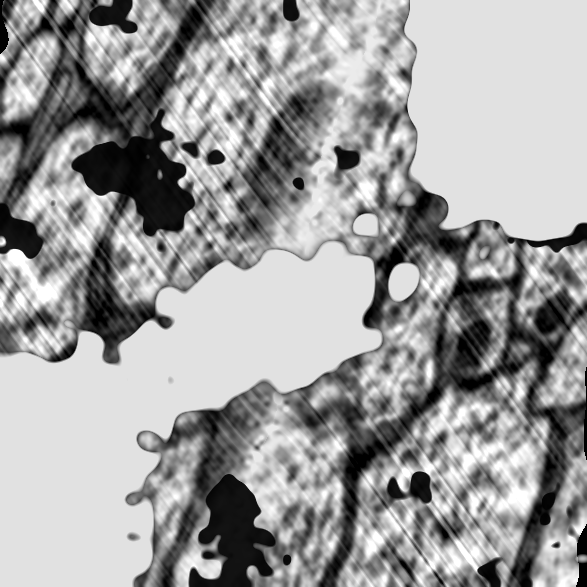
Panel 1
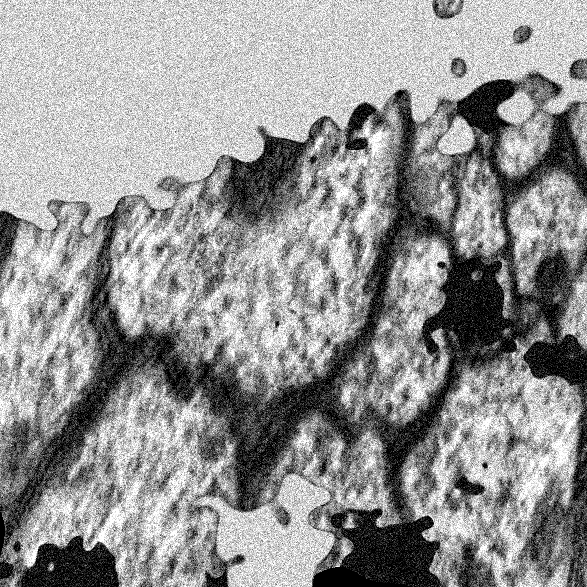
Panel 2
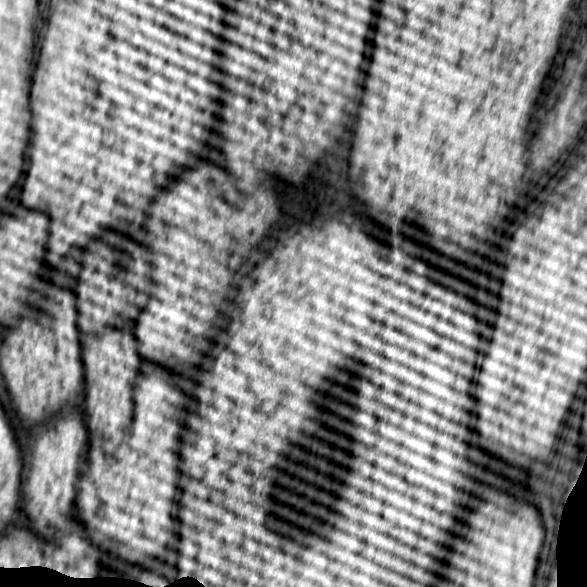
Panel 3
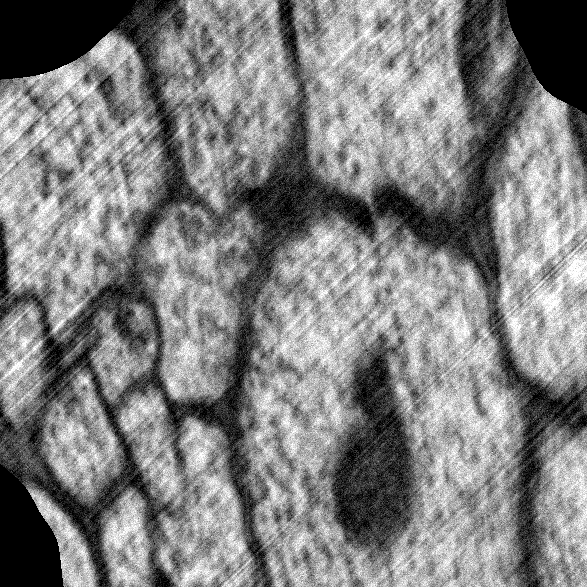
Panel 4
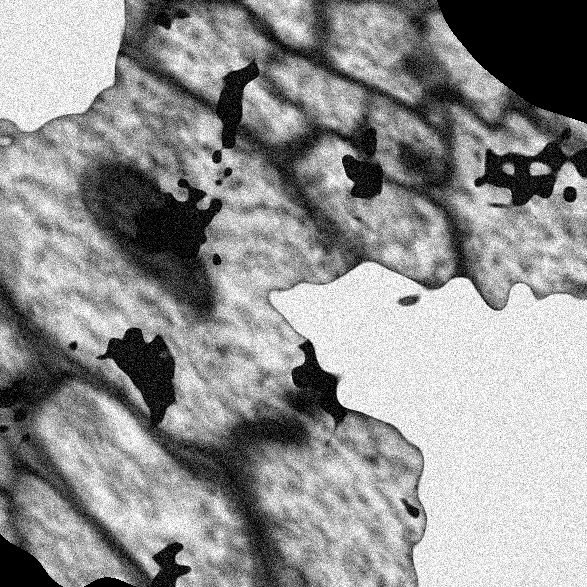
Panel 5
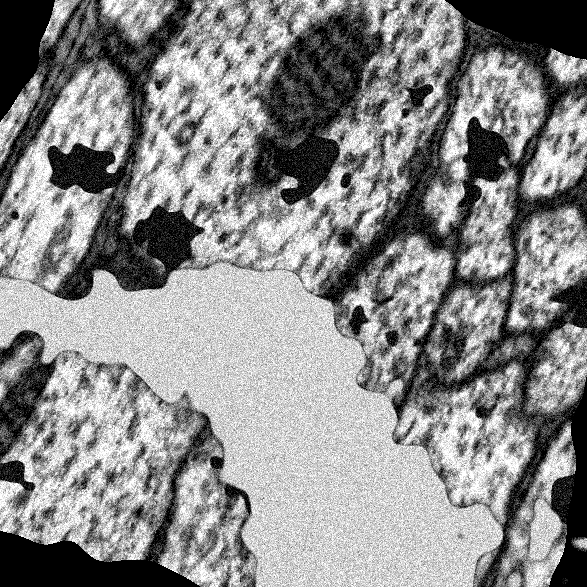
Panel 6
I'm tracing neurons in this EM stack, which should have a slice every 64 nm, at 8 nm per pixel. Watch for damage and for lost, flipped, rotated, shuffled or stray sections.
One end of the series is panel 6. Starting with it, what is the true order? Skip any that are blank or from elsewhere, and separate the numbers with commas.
6, 4, 3, 5, 1, 2

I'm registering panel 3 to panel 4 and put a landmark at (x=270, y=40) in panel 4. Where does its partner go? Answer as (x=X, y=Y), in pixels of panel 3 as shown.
(x=351, y=46)

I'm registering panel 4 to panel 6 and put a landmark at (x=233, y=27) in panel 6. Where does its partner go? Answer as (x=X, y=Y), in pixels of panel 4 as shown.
(x=479, y=495)

